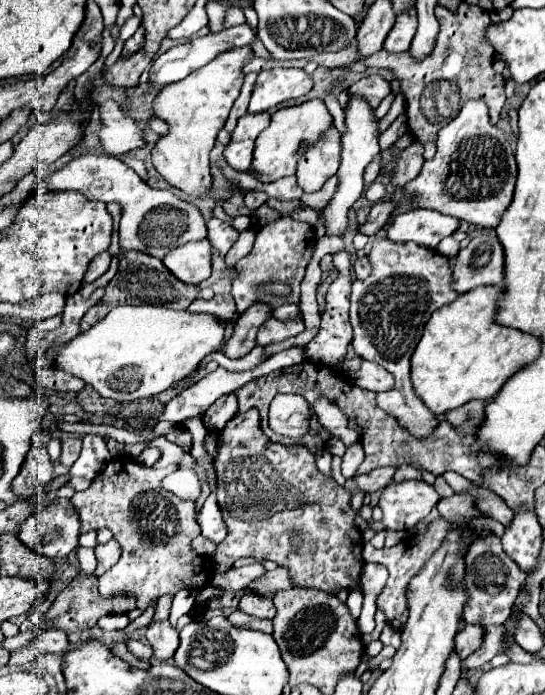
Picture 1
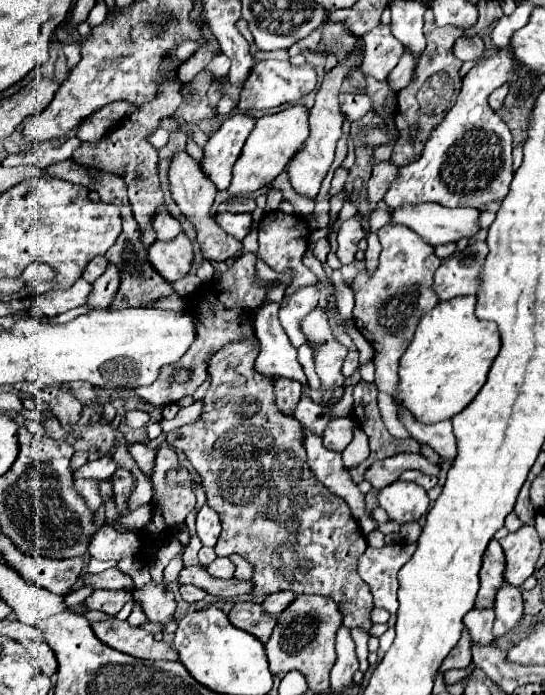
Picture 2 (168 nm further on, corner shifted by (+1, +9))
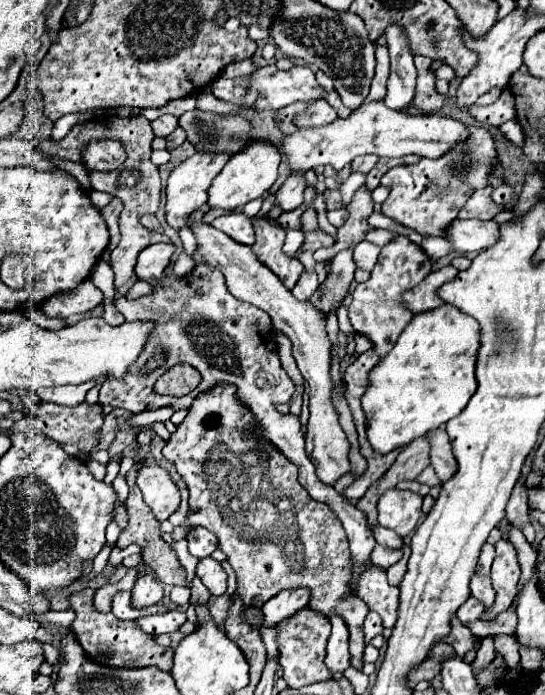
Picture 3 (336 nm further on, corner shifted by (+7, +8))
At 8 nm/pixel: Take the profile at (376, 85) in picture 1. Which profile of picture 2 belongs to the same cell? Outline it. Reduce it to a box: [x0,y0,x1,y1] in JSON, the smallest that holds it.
[339,91,373,121]

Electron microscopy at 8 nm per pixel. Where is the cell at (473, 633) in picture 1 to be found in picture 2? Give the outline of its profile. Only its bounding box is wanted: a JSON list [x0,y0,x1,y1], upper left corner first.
[441,629,471,673]

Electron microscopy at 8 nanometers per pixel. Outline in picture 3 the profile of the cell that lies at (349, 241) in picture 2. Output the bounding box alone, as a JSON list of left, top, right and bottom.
[309,250,355,318]

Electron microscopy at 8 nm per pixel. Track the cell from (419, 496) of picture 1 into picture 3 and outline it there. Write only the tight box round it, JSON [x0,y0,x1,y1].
[379,488,423,536]

